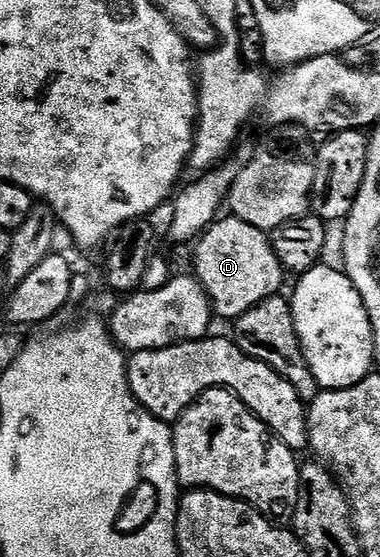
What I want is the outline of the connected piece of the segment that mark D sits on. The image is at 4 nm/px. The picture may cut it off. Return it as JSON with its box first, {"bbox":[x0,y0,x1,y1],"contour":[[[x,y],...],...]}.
{"bbox":[194,215,285,319],"contour":[[[227,215],[198,238],[195,249],[194,276],[203,284],[212,310],[228,319],[241,316],[265,299],[276,296],[283,285],[285,270],[277,259],[271,237],[264,230],[245,223],[240,217]]]}

